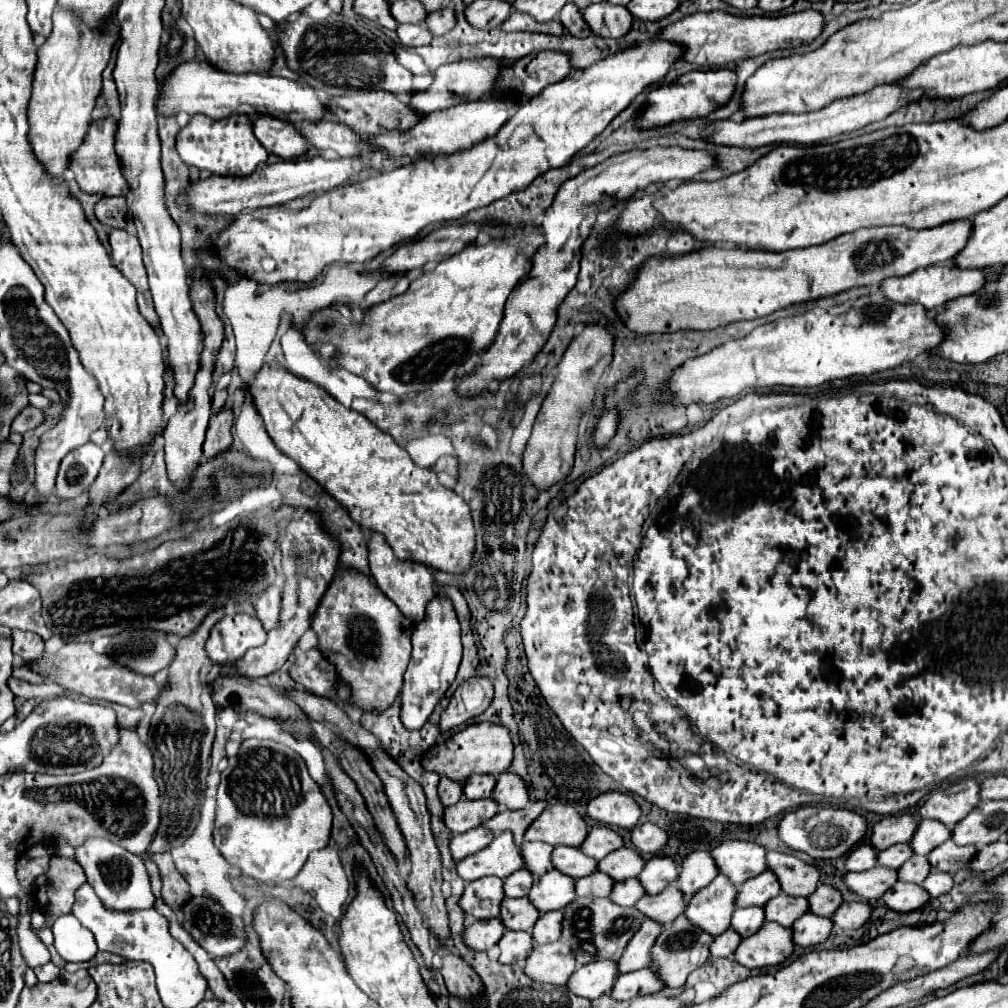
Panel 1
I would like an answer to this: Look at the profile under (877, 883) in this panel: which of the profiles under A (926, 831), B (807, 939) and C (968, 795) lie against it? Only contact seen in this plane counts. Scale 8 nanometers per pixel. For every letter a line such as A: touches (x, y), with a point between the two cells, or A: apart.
A: apart
B: apart
C: apart

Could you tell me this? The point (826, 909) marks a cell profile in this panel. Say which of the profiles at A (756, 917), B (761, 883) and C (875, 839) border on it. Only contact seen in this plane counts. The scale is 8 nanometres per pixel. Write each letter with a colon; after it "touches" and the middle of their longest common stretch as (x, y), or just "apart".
A: apart
B: apart
C: apart

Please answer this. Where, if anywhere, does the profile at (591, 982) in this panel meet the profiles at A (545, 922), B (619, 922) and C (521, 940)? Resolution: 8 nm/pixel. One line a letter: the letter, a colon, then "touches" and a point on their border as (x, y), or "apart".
A: apart
B: touches (596, 960)
C: apart

